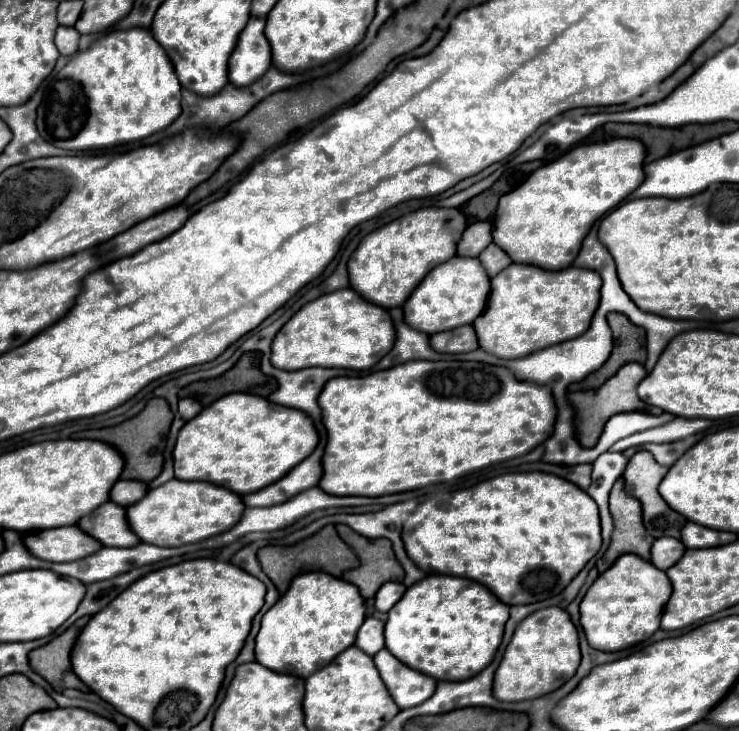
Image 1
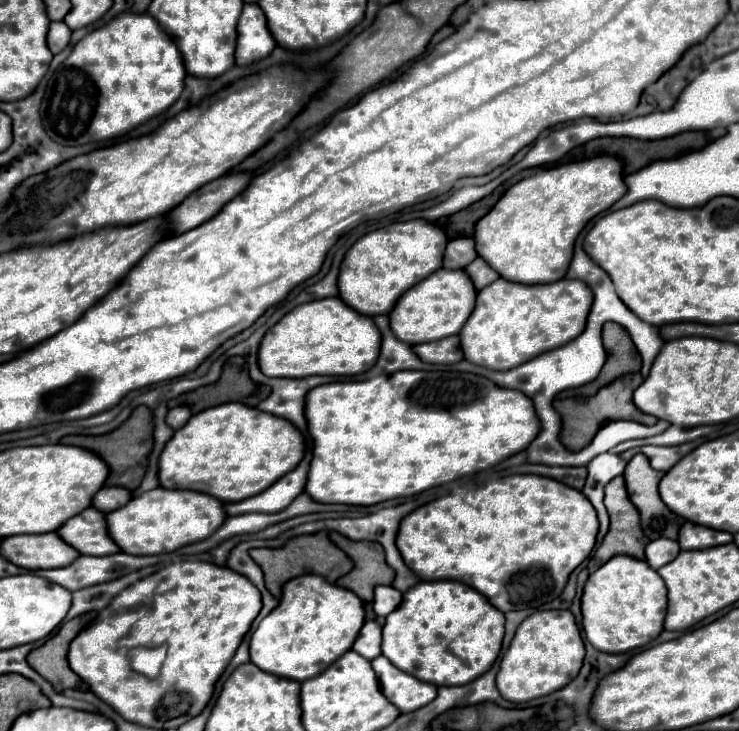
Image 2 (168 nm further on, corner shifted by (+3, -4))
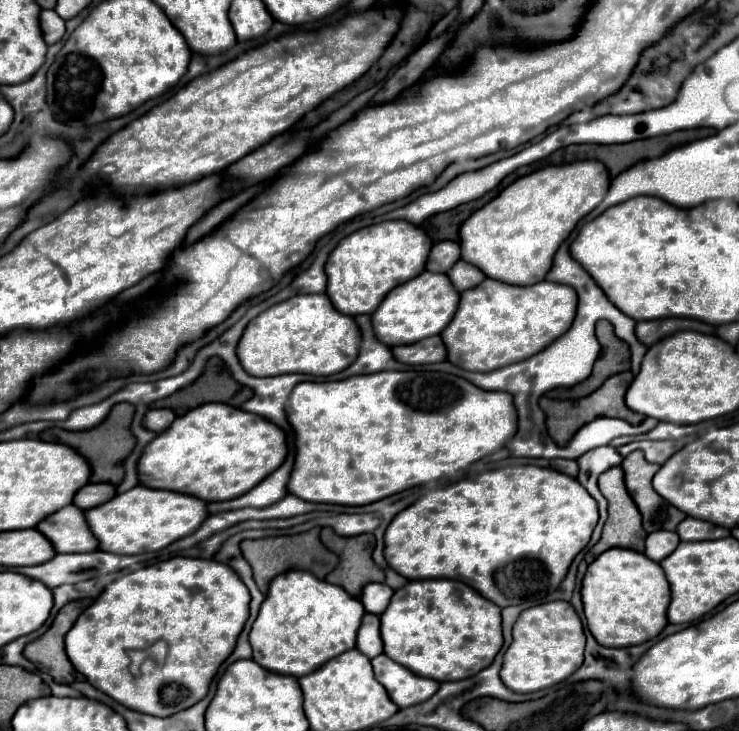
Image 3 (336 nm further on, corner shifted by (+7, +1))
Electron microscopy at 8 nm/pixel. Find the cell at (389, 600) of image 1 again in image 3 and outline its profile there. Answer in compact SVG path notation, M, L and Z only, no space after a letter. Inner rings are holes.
M368 584L362 590L362 604L370 614L382 614L392 598L394 590L388 584Z

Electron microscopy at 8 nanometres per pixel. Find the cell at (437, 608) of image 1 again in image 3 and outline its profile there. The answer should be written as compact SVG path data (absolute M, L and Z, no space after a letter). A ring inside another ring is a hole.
M412 580L394 592L382 620L384 654L436 682L464 680L488 668L502 648L500 606L458 580Z

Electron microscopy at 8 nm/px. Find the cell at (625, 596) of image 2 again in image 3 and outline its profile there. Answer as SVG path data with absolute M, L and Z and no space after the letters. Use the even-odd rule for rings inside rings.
M610 548L588 566L588 572L582 582L582 602L584 602L588 630L592 632L598 644L610 646L610 648L634 646L634 644L642 644L642 642L656 638L668 624L666 610L670 604L670 584L658 562L646 558L644 554L636 550Z

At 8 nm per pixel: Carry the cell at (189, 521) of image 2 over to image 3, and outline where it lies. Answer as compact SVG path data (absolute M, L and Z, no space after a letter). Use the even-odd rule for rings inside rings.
M134 486L112 500L84 512L88 528L98 540L98 550L112 554L140 554L166 548L170 542L192 534L208 516L206 504L188 494Z

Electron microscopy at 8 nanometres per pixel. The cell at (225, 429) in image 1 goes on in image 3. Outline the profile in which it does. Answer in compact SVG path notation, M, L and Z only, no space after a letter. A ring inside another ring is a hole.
M202 404L160 432L138 460L142 486L196 496L204 502L224 502L246 494L286 458L286 436L272 422L236 410L228 404Z

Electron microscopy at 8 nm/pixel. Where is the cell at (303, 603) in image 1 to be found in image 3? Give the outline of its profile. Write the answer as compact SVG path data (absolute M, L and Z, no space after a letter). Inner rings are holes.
M290 570L270 582L266 600L250 630L254 660L270 672L288 676L306 676L328 660L352 650L362 616L366 614L360 600L352 598L340 586L318 580L310 572Z

